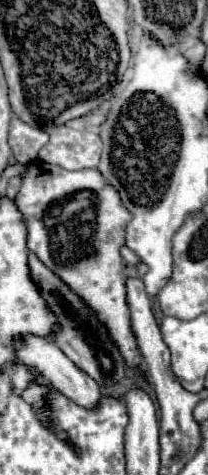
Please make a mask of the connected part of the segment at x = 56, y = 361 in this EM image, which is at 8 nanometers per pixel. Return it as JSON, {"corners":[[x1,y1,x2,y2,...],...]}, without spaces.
{"corners":[[29,336,25,338,23,348,17,352,19,360,27,366,31,366,33,370,37,370,37,374,43,374,43,378,47,378,65,398,71,398,77,406,83,406,87,410,95,410,95,406,99,406,99,398,101,396,101,388,97,386,97,382,83,374,83,370,79,370,61,350,59,346,55,346,55,342,47,340,47,338,37,338,37,336]]}

